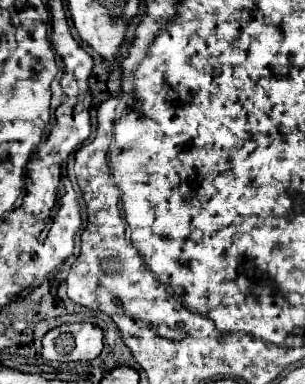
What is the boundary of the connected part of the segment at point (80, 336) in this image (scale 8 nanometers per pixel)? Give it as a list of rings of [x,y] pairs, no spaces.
[[[72,323],[44,335],[42,357],[50,361],[88,361],[102,351],[102,329],[92,323]]]

